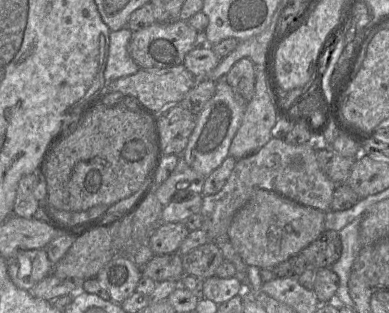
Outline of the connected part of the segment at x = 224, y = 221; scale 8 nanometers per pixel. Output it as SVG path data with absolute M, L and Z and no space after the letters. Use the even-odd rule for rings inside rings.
M272 137L257 152L238 159L222 189L212 195L205 195L200 214L203 217L202 229L207 233L209 242L215 243L222 251L224 260L231 262L237 270L237 277L246 284L248 265L234 249L228 237L228 230L235 214L251 199L258 190L274 191L288 199L305 206L330 210L336 184L320 169L315 140L312 143L289 144L284 139Z

